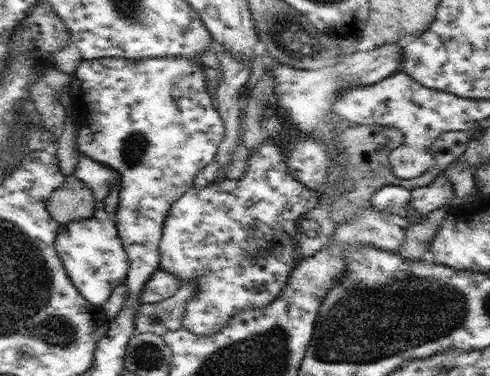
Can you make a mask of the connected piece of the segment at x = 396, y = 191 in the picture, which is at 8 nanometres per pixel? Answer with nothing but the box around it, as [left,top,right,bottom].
[371,186,428,224]

